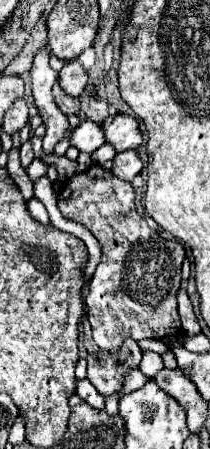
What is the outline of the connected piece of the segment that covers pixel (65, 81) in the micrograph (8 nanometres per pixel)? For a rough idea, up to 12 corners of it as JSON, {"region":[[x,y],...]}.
{"region":[[77,60],[59,72],[67,94],[81,96],[87,88],[87,72]]}

